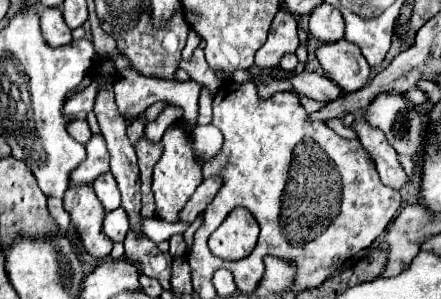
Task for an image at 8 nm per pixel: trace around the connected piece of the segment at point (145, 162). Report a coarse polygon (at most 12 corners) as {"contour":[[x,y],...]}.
{"contour":[[142,136],[134,144],[142,178],[142,216],[154,218],[148,206],[152,168],[162,156],[162,144]]}

